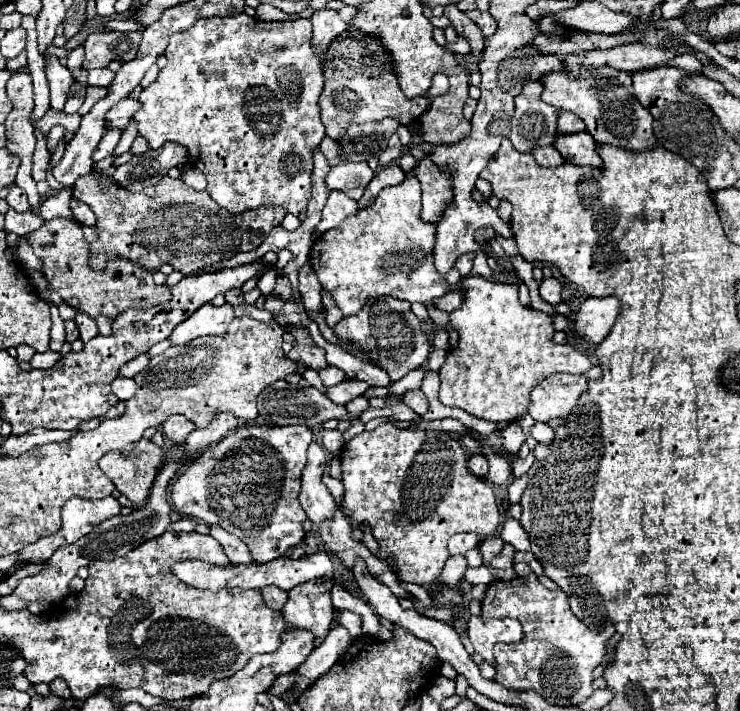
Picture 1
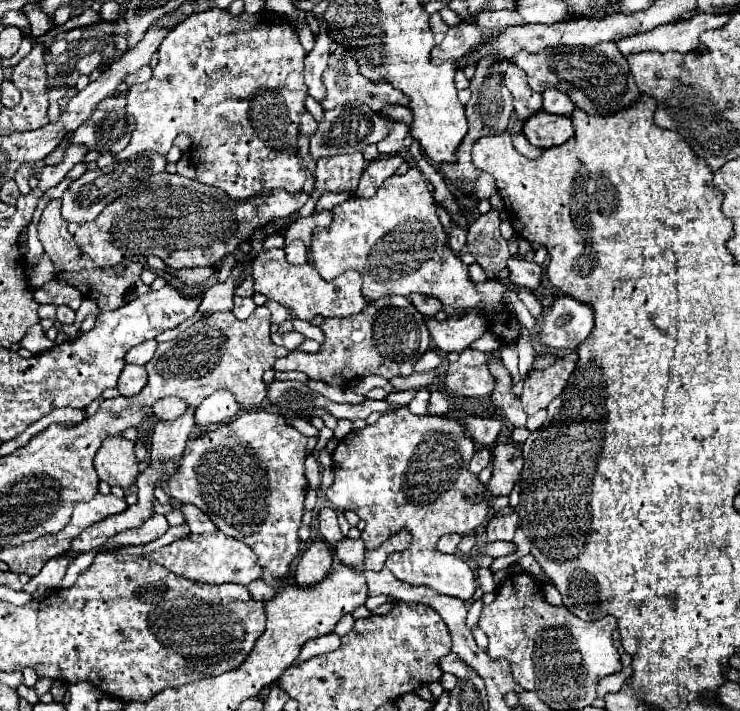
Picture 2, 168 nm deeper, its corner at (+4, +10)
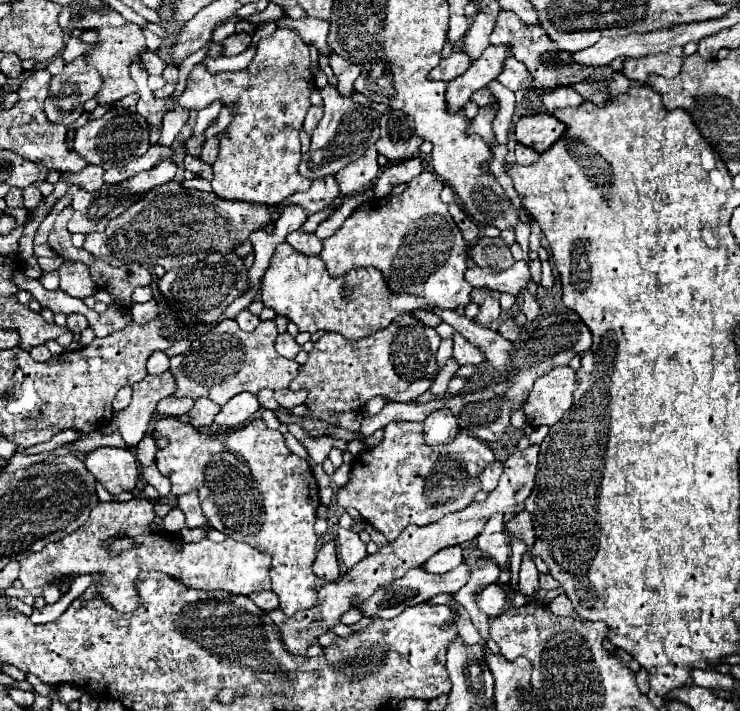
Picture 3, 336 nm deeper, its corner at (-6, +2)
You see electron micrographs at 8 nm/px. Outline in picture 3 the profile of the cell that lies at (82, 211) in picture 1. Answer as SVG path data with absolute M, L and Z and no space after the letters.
M162 160L158 162L154 168L140 172L138 176L132 176L120 184L104 184L100 190L96 192L88 192L88 190L78 190L72 198L72 208L74 208L74 216L68 222L68 230L70 232L80 232L80 234L90 234L90 232L104 232L106 224L114 218L120 216L124 210L130 208L132 200L136 196L142 196L144 192L148 192L154 186L166 184L170 180L174 180L176 176L176 164L172 160Z

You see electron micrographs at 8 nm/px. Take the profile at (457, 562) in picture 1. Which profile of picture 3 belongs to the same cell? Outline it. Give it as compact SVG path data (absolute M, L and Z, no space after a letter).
M496 514L492 516L484 530L476 536L476 548L480 550L482 556L486 558L492 558L502 570L508 568L508 558L510 558L510 542L504 534L504 520L502 520L502 514Z

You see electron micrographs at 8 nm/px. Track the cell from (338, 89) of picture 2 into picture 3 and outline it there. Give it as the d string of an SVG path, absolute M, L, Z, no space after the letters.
M338 54L330 56L330 68L332 68L334 76L338 78L338 86L336 86L338 92L344 98L350 98L354 94L354 82L358 78L358 68L354 68L350 62L346 62Z

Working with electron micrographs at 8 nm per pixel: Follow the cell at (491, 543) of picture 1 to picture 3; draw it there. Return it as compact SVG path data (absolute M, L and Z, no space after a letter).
M524 510L516 514L510 522L506 522L506 536L508 538L520 538L526 546L534 544L534 528L532 528L532 518Z

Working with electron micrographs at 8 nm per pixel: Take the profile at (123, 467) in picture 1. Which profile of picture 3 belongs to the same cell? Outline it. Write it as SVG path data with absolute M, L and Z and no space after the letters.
M112 446L96 448L86 456L86 468L114 496L136 490L140 468L132 450Z

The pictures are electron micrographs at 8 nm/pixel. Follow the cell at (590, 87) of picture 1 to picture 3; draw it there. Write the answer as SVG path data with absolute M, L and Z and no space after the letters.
M502 10L498 20L496 20L496 28L490 34L490 42L492 44L512 44L512 54L516 60L524 62L526 68L530 70L532 78L534 78L534 88L542 90L542 92L554 92L560 86L570 86L574 88L584 100L592 102L594 106L604 106L608 104L612 98L626 94L628 88L634 84L630 78L626 78L620 70L612 70L610 64L606 66L588 66L584 68L582 64L578 64L572 58L572 52L568 50L558 50L554 40L548 38L548 34L544 32L544 28L540 26L532 26L532 24L524 24L516 14Z

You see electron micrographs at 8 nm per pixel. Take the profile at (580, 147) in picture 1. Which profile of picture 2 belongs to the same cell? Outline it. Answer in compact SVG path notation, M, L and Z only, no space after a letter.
M538 110L534 116L530 116L530 120L526 120L526 124L522 124L522 134L530 140L530 144L538 148L550 148L570 140L574 130L568 116L556 116Z

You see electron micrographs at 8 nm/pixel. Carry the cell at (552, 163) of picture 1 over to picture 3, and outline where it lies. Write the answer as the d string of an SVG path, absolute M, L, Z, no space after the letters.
M516 144L516 160L518 160L518 164L534 164L536 160L540 158L540 154L536 152L536 150L532 150L532 148L528 148L528 146L524 146L524 144Z

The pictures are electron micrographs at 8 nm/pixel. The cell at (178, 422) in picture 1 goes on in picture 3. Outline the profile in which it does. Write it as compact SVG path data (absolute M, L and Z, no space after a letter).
M168 396L164 400L158 402L156 406L156 412L160 416L182 416L182 414L188 414L190 408L192 408L194 400L192 398L174 398L174 396Z

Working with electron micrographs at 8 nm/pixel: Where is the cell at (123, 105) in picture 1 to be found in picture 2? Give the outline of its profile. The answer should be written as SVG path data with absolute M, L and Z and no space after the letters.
M112 96L102 100L94 108L94 116L86 120L72 134L72 144L82 144L86 150L96 150L100 154L118 154L130 142L130 132L134 132L132 120L126 120L124 114L126 98Z

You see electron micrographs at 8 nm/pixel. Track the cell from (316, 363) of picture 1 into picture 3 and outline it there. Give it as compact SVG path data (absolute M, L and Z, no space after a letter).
M284 332L284 334L278 334L278 338L276 338L276 352L280 354L280 356L284 356L284 358L296 358L296 354L302 350L302 346L288 334L288 332Z

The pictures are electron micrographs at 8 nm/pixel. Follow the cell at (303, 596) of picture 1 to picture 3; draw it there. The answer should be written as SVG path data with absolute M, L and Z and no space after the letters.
M326 542L326 544L318 550L318 556L316 556L316 560L314 560L312 570L314 570L314 574L316 574L320 580L336 580L336 578L340 576L334 542Z

